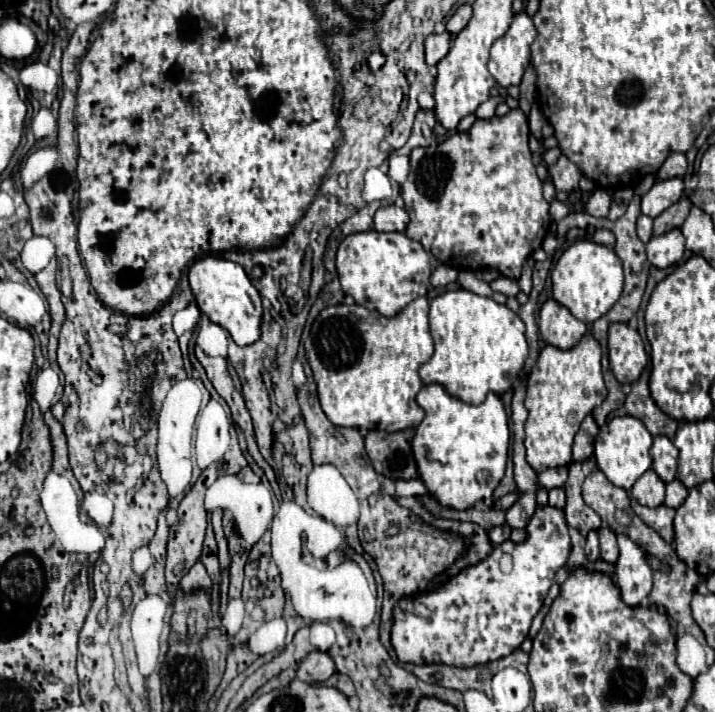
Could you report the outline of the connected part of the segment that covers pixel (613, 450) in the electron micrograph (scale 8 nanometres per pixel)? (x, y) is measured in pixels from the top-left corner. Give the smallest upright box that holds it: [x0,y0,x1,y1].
[595,416,651,490]

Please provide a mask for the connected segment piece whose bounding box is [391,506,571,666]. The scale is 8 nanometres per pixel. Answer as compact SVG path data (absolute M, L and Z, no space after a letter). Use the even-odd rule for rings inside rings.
M537 508L527 524L527 540L521 544L503 542L473 568L463 570L431 594L403 598L395 606L391 644L401 662L411 664L449 664L475 666L511 654L529 634L535 614L555 574L569 556L569 534L563 510ZM511 556L511 570L501 570L501 558Z

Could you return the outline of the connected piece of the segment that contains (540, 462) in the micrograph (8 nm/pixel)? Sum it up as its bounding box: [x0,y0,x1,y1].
[525,334,607,474]

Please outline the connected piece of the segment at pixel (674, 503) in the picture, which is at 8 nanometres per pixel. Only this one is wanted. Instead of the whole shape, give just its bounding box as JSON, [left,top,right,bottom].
[665,480,687,508]

